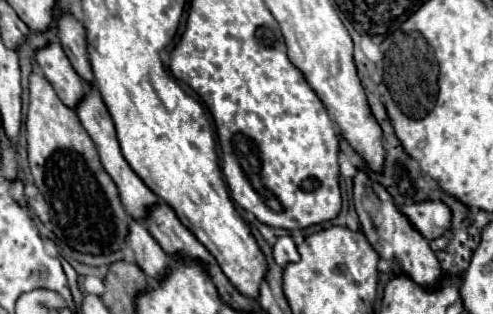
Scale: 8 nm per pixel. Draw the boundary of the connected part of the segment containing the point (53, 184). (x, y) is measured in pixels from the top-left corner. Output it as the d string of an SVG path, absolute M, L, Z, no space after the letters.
M33 71L29 75L29 111L27 111L27 151L35 187L51 207L53 233L69 247L81 253L117 251L127 235L129 215L117 201L117 185L99 161L99 153L77 113L59 101L51 83Z

